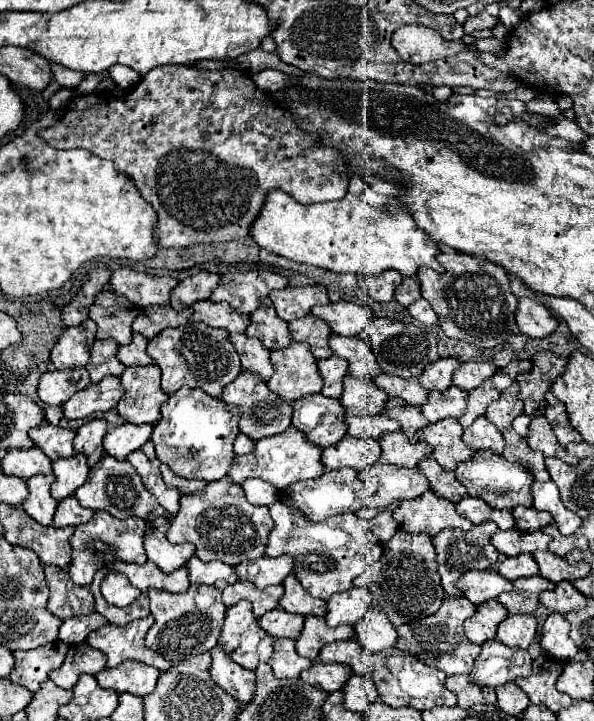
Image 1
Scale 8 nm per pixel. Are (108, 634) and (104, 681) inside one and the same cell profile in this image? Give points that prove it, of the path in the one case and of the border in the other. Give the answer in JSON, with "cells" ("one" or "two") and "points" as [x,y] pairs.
{"cells":"two","points":[[106,668],[118,667],[125,663],[125,661],[138,661],[157,668],[162,672]]}

